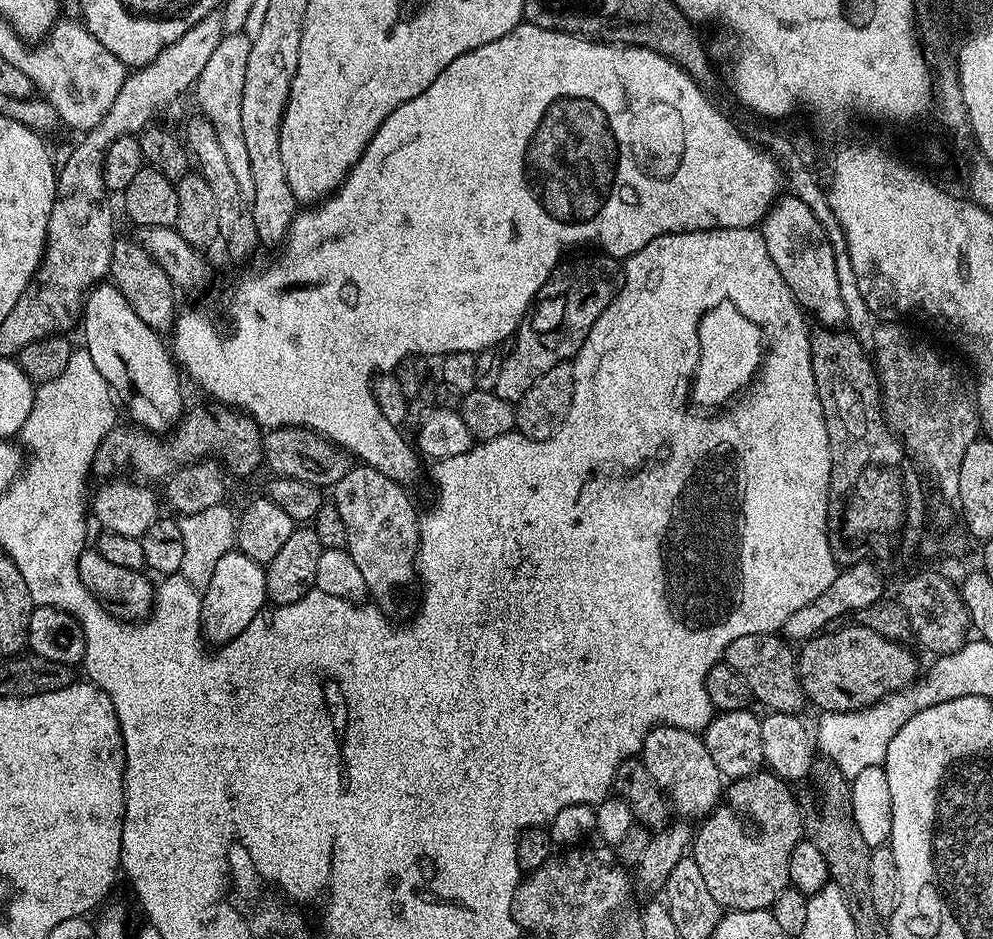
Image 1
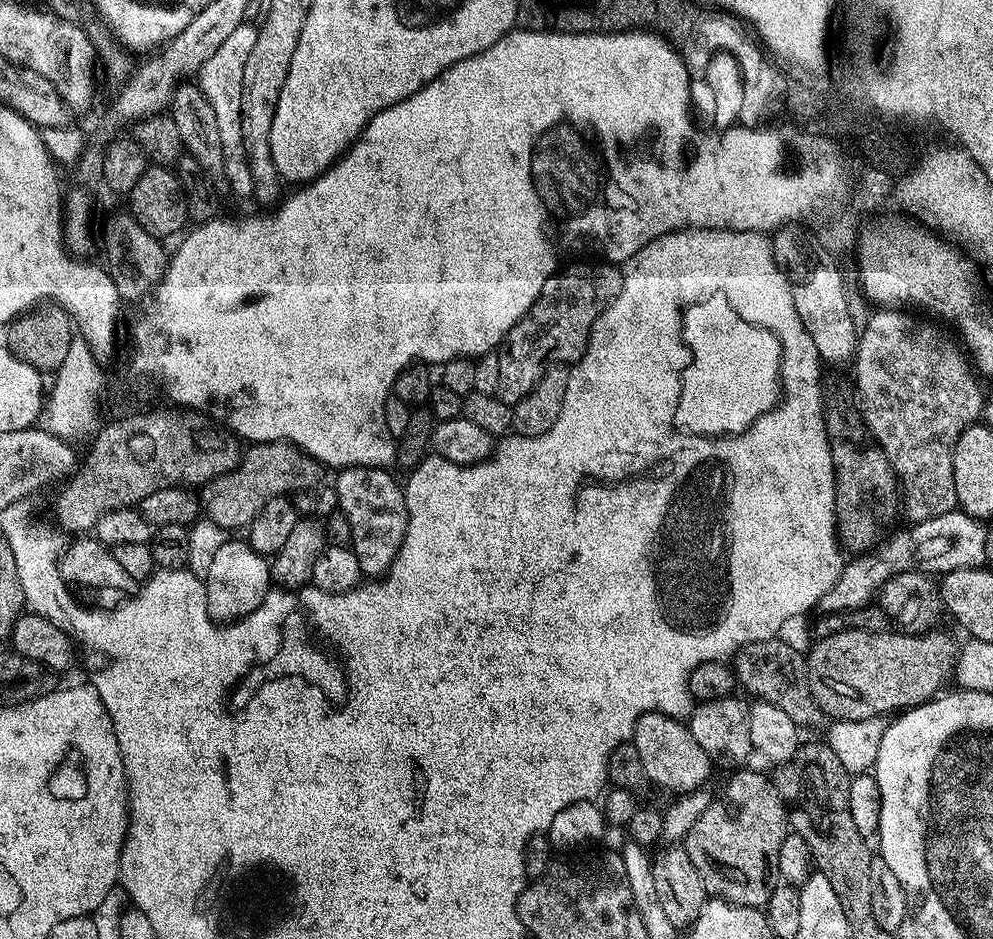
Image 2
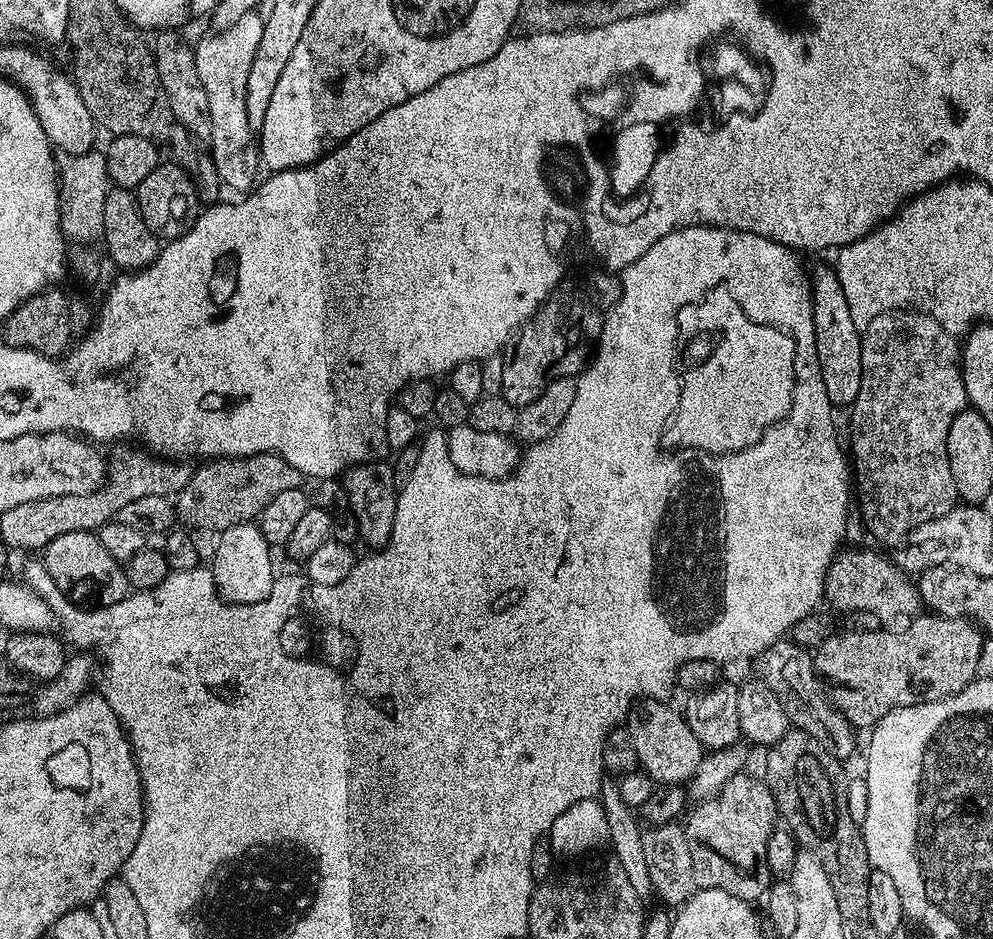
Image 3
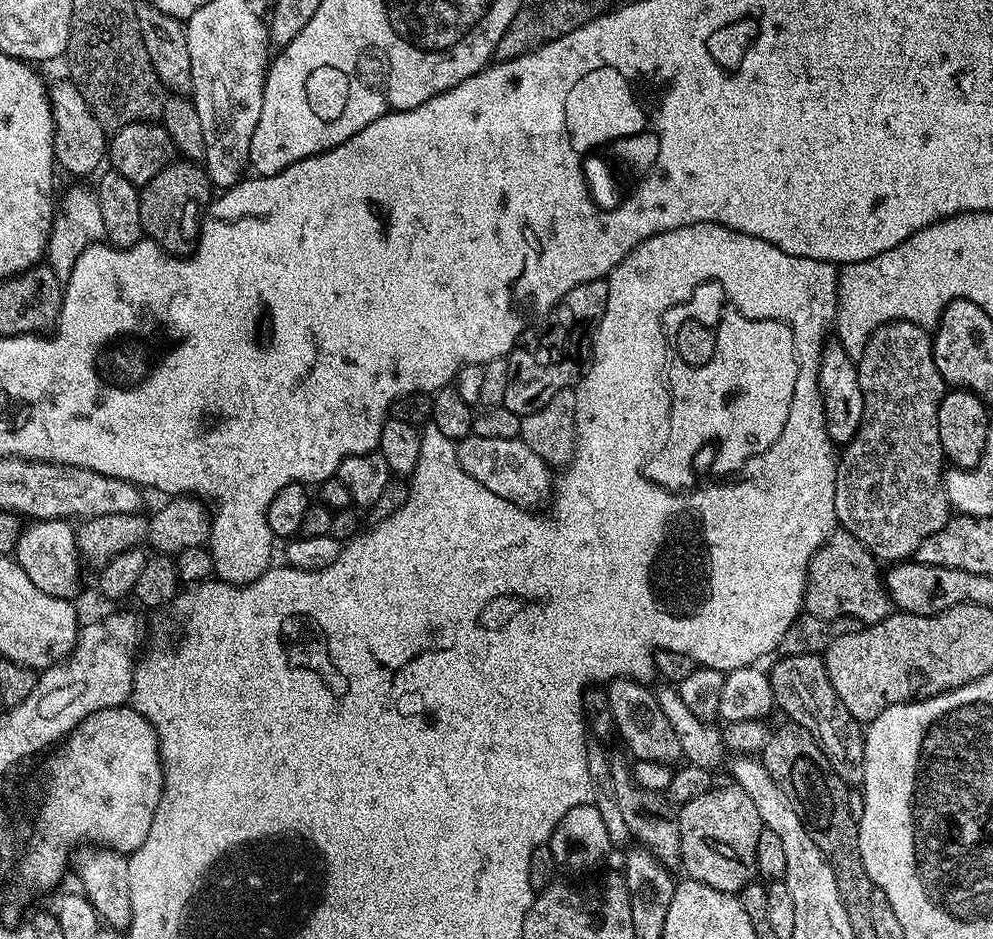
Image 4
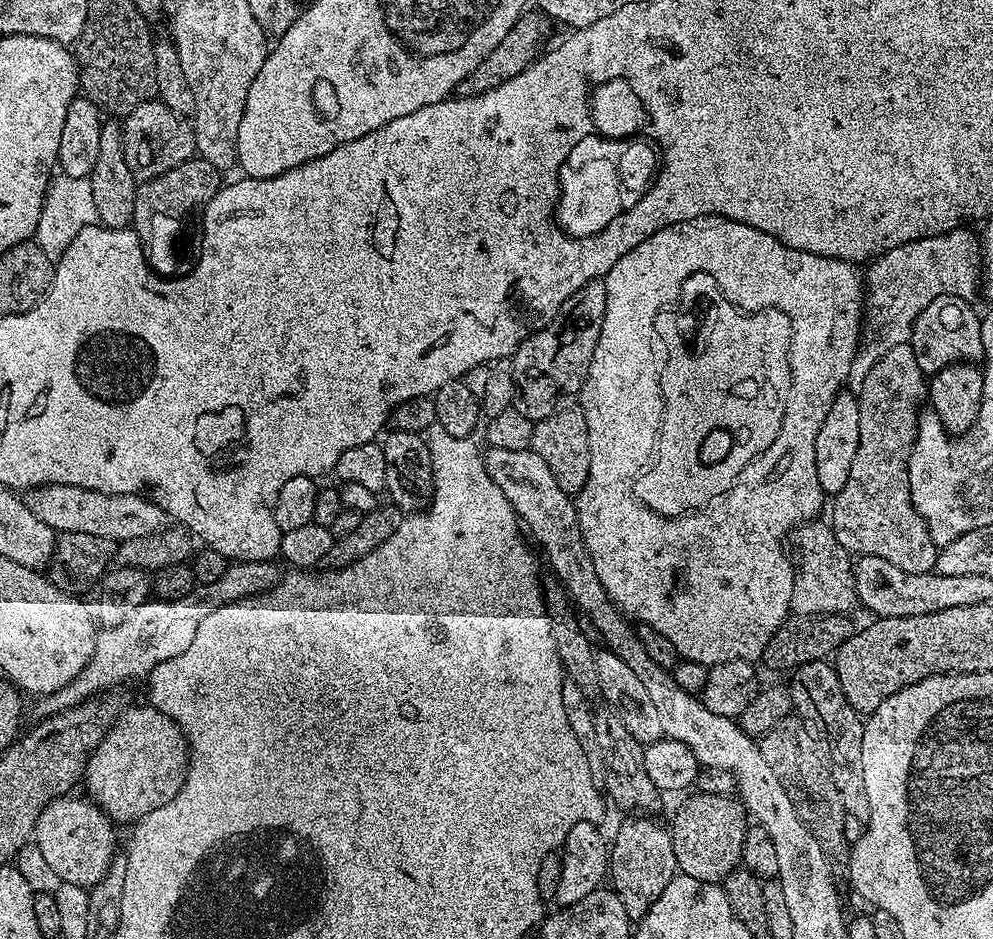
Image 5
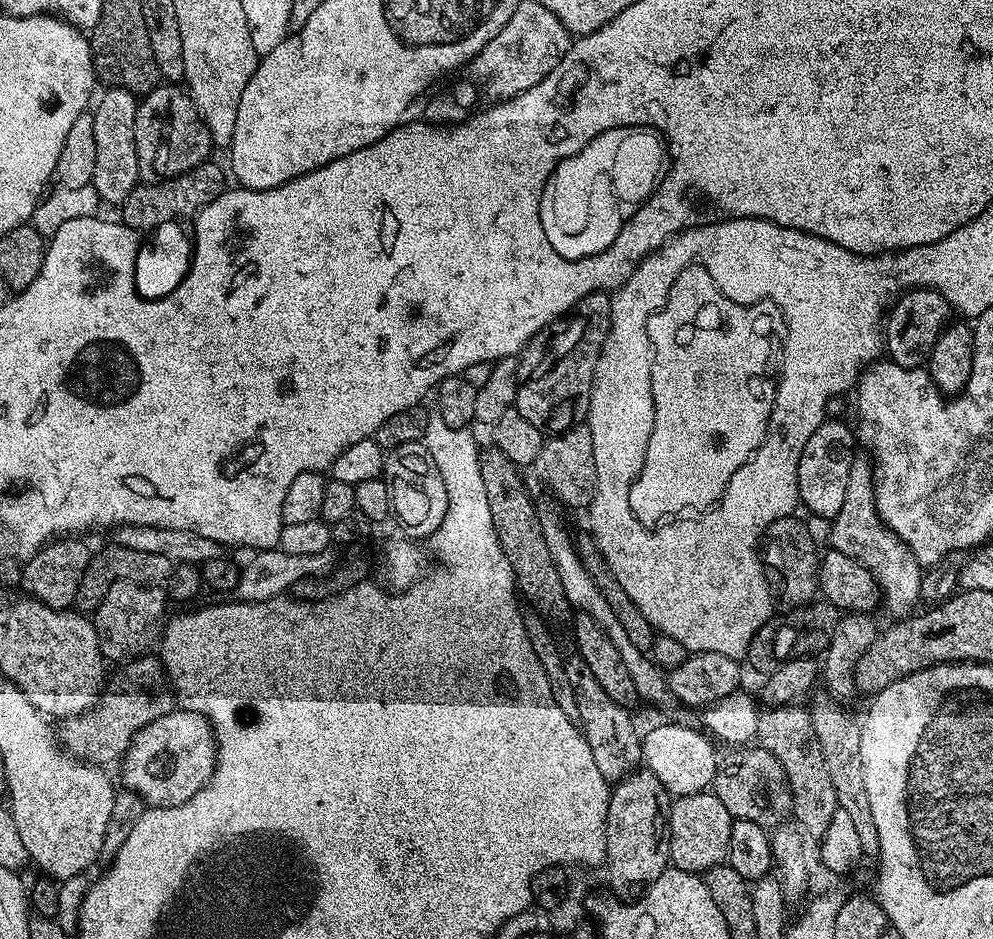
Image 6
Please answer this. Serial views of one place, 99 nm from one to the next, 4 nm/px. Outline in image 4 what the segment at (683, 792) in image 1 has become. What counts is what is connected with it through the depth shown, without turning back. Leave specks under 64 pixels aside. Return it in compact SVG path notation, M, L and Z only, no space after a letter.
M617 678L607 685L606 691L606 706L612 712L619 739L624 739L625 746L633 752L636 760L675 765L676 759L681 759L678 734L674 734L674 726L670 726L666 714L662 714L662 706L658 706L658 698L651 687L648 689L635 680Z

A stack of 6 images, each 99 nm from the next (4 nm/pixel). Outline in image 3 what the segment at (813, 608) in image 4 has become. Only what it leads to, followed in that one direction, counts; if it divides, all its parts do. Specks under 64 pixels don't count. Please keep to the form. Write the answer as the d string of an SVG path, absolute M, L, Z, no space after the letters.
M852 548L837 552L824 575L824 600L832 603L841 614L869 612L878 618L885 632L899 632L903 625L913 621L922 612L920 589L913 577L903 571L891 559L867 552L864 548Z

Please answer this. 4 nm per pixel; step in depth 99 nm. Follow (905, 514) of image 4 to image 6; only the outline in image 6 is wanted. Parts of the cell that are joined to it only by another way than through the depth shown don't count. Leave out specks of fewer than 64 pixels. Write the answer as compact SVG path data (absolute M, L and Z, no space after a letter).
M863 458L852 462L850 482L846 486L846 502L842 502L842 510L831 521L832 544L835 551L854 558L862 566L874 574L882 589L882 600L892 608L908 608L917 603L920 595L922 566L914 558L914 554L894 535L885 528L876 513L876 490L874 487L874 468Z

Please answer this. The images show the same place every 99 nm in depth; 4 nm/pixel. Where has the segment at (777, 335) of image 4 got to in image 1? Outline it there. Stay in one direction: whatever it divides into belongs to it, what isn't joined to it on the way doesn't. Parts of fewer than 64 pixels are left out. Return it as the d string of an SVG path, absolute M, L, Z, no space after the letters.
M725 302L714 306L701 318L698 342L700 357L696 372L692 376L691 399L700 410L723 409L729 402L735 401L756 379L766 351L764 336L760 332L760 327L750 322L746 314Z

